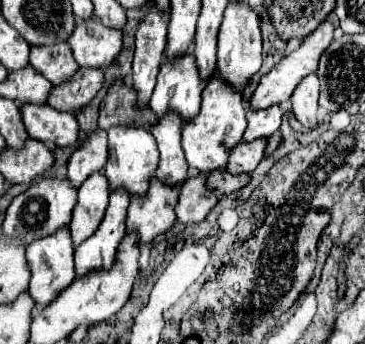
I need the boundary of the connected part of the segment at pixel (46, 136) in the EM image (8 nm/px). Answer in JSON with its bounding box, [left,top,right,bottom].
[20,105,80,147]

